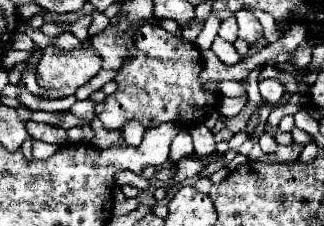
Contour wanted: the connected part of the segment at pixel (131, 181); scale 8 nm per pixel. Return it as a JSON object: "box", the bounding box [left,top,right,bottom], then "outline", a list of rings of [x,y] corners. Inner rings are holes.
{"box":[115,173,151,189],"outline":[[[117,173],[117,179],[115,183],[121,187],[121,185],[133,185],[137,189],[149,189],[151,187],[151,179],[145,179],[137,173]]]}

